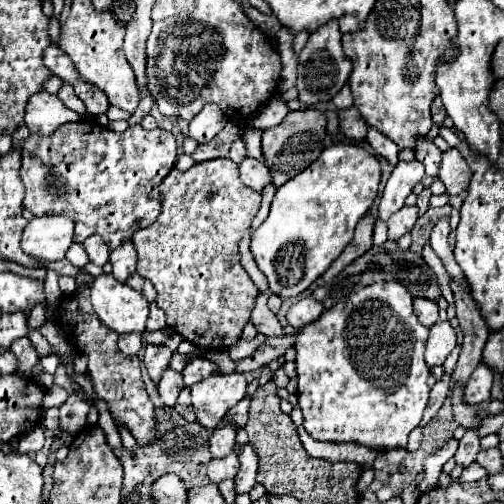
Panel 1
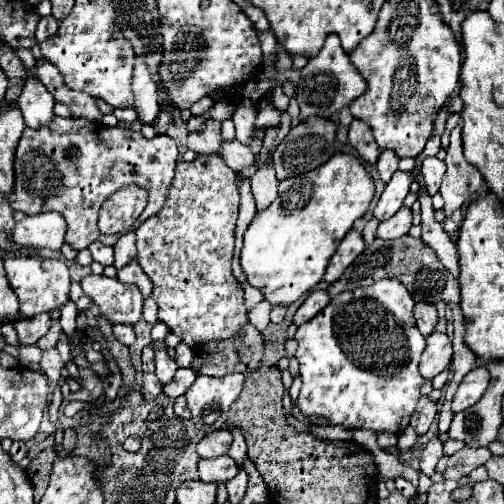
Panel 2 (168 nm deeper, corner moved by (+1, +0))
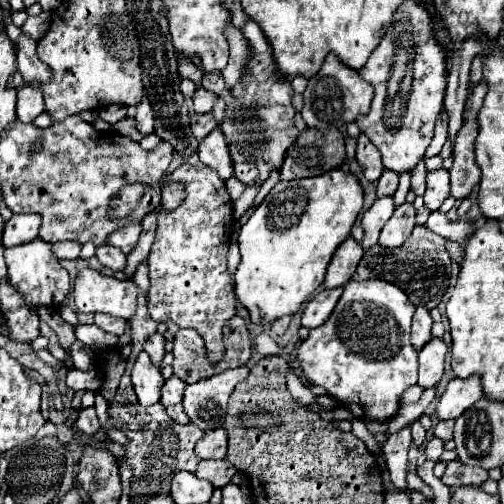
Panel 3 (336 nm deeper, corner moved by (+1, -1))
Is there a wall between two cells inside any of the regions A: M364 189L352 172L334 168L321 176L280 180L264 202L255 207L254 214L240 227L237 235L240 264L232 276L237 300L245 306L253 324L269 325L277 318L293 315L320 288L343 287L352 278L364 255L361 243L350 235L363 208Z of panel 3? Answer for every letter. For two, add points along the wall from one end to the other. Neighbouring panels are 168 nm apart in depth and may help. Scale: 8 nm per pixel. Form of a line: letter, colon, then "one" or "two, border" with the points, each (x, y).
A: two, border (349, 236), (333, 252), (325, 271), (322, 287)

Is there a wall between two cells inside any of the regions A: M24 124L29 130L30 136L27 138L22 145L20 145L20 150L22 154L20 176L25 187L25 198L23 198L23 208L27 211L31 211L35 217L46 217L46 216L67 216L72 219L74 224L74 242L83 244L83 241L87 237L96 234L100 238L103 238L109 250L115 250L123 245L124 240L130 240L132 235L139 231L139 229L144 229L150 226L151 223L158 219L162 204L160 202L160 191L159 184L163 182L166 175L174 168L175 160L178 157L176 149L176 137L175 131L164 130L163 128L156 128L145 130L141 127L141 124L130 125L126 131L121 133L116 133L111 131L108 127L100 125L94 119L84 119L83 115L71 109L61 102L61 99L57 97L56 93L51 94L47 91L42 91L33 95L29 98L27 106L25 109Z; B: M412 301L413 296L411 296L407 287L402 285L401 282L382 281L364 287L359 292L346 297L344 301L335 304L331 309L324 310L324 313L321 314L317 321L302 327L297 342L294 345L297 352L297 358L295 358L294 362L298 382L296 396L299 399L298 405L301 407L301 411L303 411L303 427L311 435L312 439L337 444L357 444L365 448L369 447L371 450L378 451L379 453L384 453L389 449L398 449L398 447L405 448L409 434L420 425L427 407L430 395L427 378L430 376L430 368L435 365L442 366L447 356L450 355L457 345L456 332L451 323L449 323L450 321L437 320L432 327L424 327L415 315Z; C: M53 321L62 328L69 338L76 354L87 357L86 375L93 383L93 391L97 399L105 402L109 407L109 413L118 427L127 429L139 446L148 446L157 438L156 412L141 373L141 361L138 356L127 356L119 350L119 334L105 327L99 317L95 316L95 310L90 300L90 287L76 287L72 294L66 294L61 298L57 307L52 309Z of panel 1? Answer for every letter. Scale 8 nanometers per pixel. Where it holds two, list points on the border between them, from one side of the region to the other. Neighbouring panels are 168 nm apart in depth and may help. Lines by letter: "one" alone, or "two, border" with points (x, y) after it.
A: two, border (84, 119), (66, 122), (51, 134), (30, 136)
B: two, border (429, 328), (423, 357), (430, 367)
C: one

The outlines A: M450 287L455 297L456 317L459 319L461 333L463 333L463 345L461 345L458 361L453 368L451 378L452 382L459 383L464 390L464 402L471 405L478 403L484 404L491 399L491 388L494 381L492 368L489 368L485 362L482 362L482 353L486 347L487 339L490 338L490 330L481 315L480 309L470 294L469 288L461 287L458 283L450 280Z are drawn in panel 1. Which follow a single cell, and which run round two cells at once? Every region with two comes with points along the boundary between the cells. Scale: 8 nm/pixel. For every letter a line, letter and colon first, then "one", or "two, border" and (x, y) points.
A: two, border (482, 362), (472, 371), (465, 383), (464, 390)

